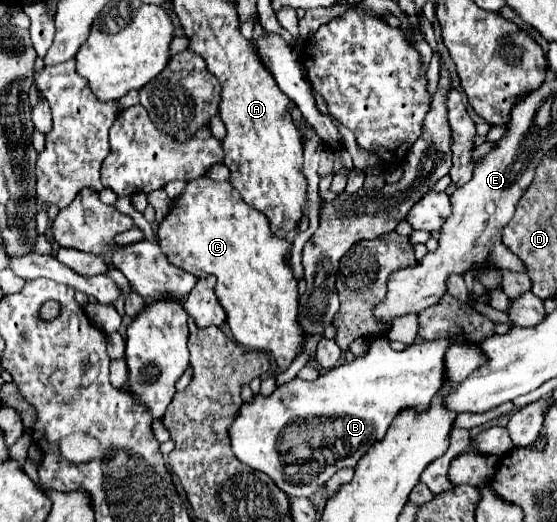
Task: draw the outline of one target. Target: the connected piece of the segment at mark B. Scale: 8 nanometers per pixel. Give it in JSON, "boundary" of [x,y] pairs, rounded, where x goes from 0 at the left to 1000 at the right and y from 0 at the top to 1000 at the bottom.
{"boundary":[[[680,646],[666,657],[662,676],[637,684],[627,695],[583,711],[569,730],[522,726],[501,738],[483,761],[461,753],[447,772],[436,772],[411,818],[415,860],[422,875],[479,906],[519,952],[558,952],[583,933],[583,925],[616,895],[637,895],[652,868],[680,841],[688,841],[706,799],[727,784],[745,780],[749,787],[767,784],[774,761],[792,745],[795,734],[795,676],[803,649],[763,653],[731,661],[724,672],[706,672],[695,646]]]}

